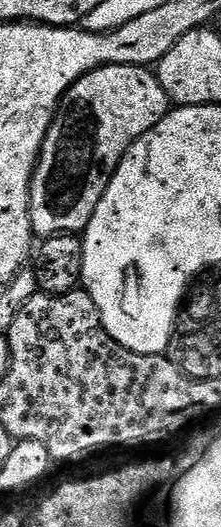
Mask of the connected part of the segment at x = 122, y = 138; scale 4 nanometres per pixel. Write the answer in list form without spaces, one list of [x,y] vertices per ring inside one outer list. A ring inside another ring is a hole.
[[[113,65],[112,67],[98,67],[96,71],[90,71],[88,75],[83,75],[74,85],[66,91],[63,99],[59,103],[59,112],[56,114],[51,128],[47,131],[47,136],[43,142],[43,148],[39,154],[39,164],[35,166],[35,175],[31,178],[31,229],[36,236],[43,239],[52,239],[54,235],[74,235],[86,231],[89,221],[93,217],[93,213],[97,209],[97,205],[101,201],[101,197],[105,193],[105,189],[109,185],[109,181],[114,177],[115,170],[121,165],[121,161],[125,157],[125,153],[134,143],[140,139],[145,133],[149,133],[149,129],[153,129],[153,125],[157,125],[164,117],[167,116],[169,110],[169,100],[165,89],[159,84],[159,76],[154,70],[146,67],[130,67],[129,65]]]

